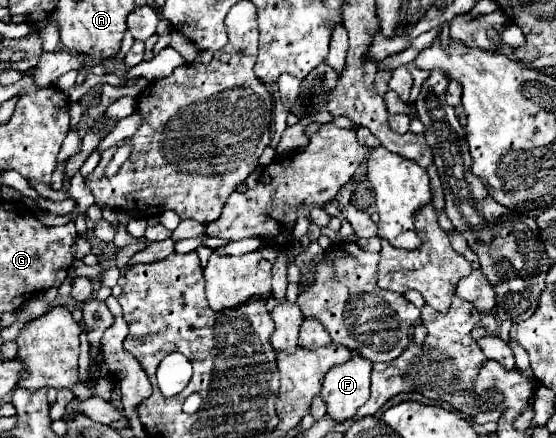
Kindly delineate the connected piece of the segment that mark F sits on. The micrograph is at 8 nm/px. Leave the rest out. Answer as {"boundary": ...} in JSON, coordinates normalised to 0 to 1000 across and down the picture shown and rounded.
{"boundary":[[[631,799],[631,822],[599,836],[581,868],[577,904],[588,918],[588,941],[606,959],[638,950],[642,932],[664,909],[667,822]]]}

